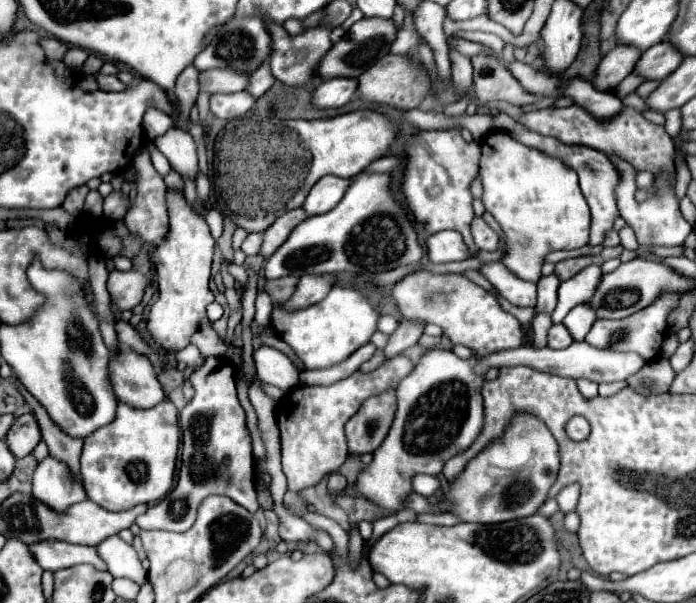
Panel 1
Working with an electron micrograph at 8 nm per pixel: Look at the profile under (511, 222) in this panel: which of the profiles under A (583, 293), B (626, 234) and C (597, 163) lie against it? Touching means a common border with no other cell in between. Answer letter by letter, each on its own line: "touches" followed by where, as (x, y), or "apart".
A: apart
B: apart
C: touches (565, 164)

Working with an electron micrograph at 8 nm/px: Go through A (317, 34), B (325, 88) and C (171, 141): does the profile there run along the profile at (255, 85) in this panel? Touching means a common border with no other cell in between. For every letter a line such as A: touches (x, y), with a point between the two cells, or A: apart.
A: touches (271, 71)
B: apart
C: apart

